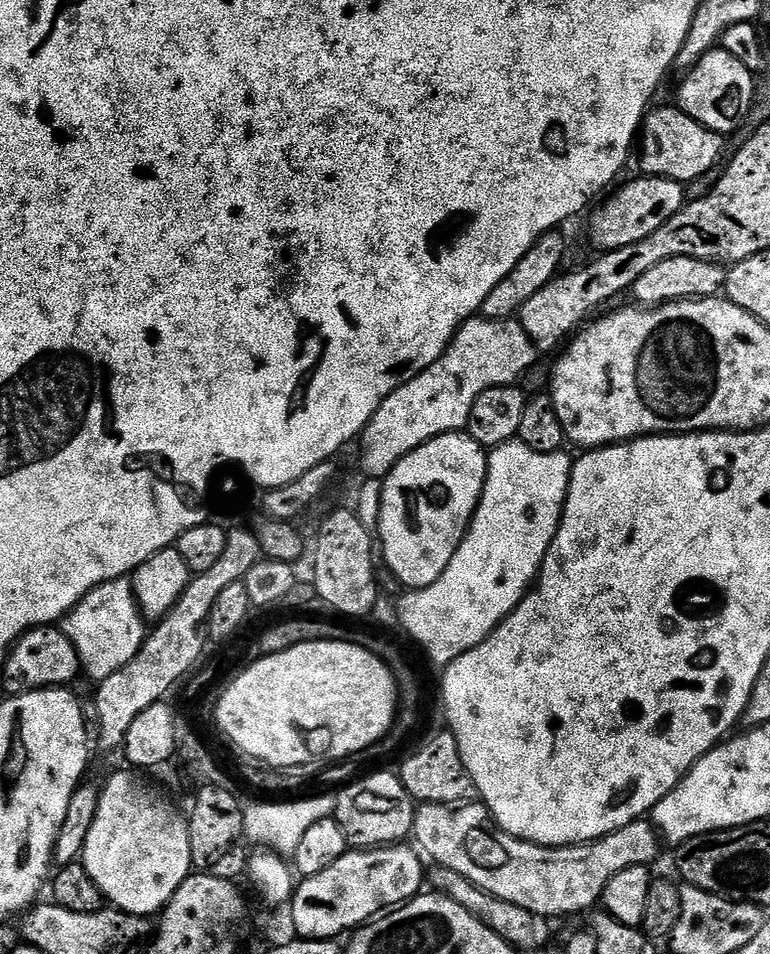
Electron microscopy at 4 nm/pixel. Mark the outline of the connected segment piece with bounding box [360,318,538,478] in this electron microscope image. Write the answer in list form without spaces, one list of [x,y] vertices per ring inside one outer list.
[[[473,318],[464,321],[464,324],[452,337],[448,349],[437,358],[422,374],[404,380],[389,396],[384,399],[382,406],[370,418],[370,422],[363,430],[362,441],[364,449],[360,452],[360,462],[364,466],[365,477],[383,478],[398,466],[406,454],[413,452],[418,446],[430,442],[447,432],[463,432],[467,429],[470,410],[474,410],[474,402],[478,402],[478,394],[491,388],[515,385],[516,380],[535,360],[538,353],[535,344],[526,334],[524,327],[515,319],[486,320]]]

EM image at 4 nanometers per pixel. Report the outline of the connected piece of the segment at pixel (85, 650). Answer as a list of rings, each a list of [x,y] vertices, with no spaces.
[[[128,578],[107,580],[105,584],[90,589],[62,621],[64,633],[68,635],[70,642],[74,642],[80,656],[83,675],[88,675],[93,682],[110,678],[114,670],[122,670],[122,666],[126,666],[126,662],[130,662],[130,658],[138,654],[146,635],[144,624],[146,625],[146,617],[140,611],[136,591]]]

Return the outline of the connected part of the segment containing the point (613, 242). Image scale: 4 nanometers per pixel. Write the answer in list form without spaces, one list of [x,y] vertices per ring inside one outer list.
[[[641,175],[639,179],[630,181],[625,188],[617,187],[611,193],[612,201],[602,205],[593,214],[592,240],[601,244],[601,249],[611,250],[642,242],[642,238],[650,238],[650,234],[654,234],[658,226],[666,226],[666,222],[670,222],[674,214],[683,210],[686,195],[684,196],[685,185],[681,181],[646,175]]]

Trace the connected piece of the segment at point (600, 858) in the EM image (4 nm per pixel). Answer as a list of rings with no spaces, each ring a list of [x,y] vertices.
[[[480,802],[459,806],[420,804],[412,831],[419,851],[429,861],[436,860],[432,862],[470,878],[482,890],[514,902],[522,910],[549,918],[595,909],[618,870],[639,864],[652,866],[662,849],[662,837],[648,818],[630,822],[630,826],[622,826],[622,830],[614,830],[591,844],[568,844],[564,848],[531,844],[497,828]]]

